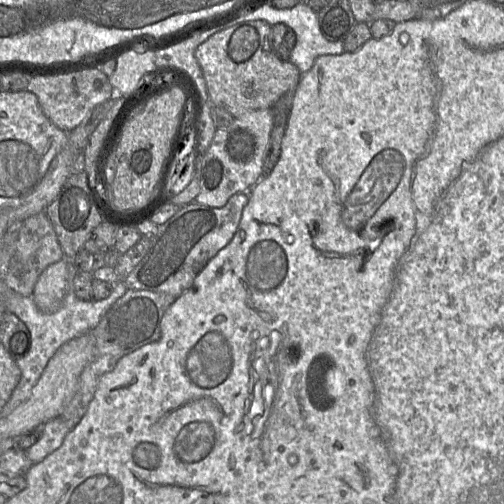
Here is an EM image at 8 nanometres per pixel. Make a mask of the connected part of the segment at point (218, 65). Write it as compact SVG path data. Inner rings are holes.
M264 20L245 21L223 29L200 44L195 52L206 81L209 98L213 105L227 110L235 117L258 109L273 108L286 93L294 92L301 75L290 61L280 61L272 47L272 26Z

